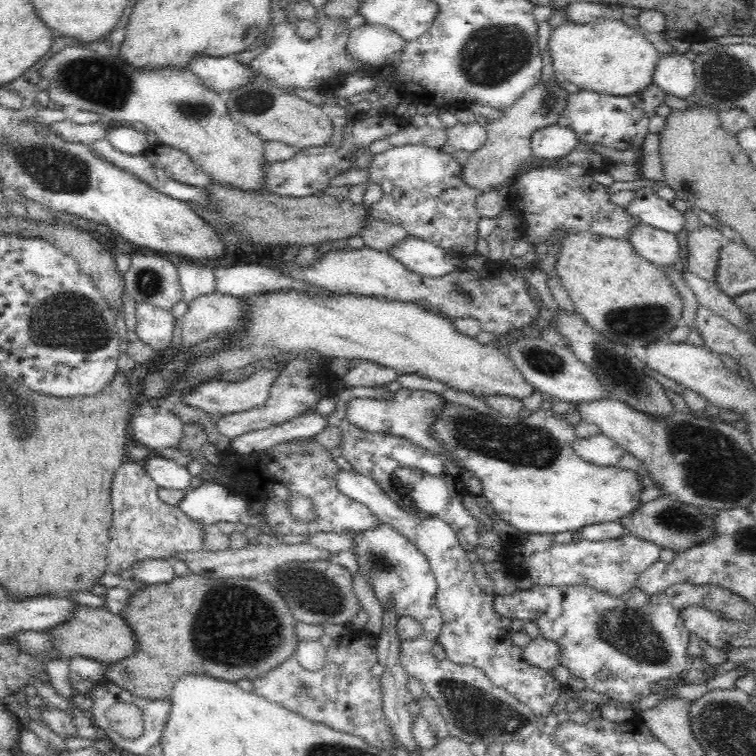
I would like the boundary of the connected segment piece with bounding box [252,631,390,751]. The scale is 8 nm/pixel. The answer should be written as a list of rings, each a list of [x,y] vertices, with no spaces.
[[[349,631],[345,636],[335,639],[327,648],[326,665],[316,671],[302,667],[295,654],[283,664],[270,669],[267,674],[252,681],[253,693],[265,700],[278,703],[280,706],[306,717],[308,720],[325,724],[334,730],[360,737],[370,746],[390,750],[390,727],[383,713],[383,695],[381,678],[374,677],[370,668],[379,663],[377,637],[363,631]]]

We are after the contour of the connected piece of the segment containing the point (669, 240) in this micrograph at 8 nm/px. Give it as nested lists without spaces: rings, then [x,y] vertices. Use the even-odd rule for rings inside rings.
[[[636,224],[626,239],[636,255],[657,266],[670,266],[680,254],[674,233],[652,226]]]

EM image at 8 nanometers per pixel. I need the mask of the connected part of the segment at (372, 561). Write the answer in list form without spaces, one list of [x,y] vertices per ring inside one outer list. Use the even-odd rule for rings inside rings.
[[[380,521],[374,528],[353,531],[350,550],[358,569],[356,574],[368,579],[384,612],[390,609],[400,616],[410,616],[423,627],[423,636],[435,642],[443,626],[443,618],[436,606],[436,579],[426,555],[393,526]]]

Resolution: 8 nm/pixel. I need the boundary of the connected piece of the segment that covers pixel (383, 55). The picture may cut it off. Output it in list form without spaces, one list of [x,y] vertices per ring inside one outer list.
[[[364,23],[349,32],[346,53],[358,65],[376,67],[385,64],[392,52],[399,52],[406,41],[389,28]]]

